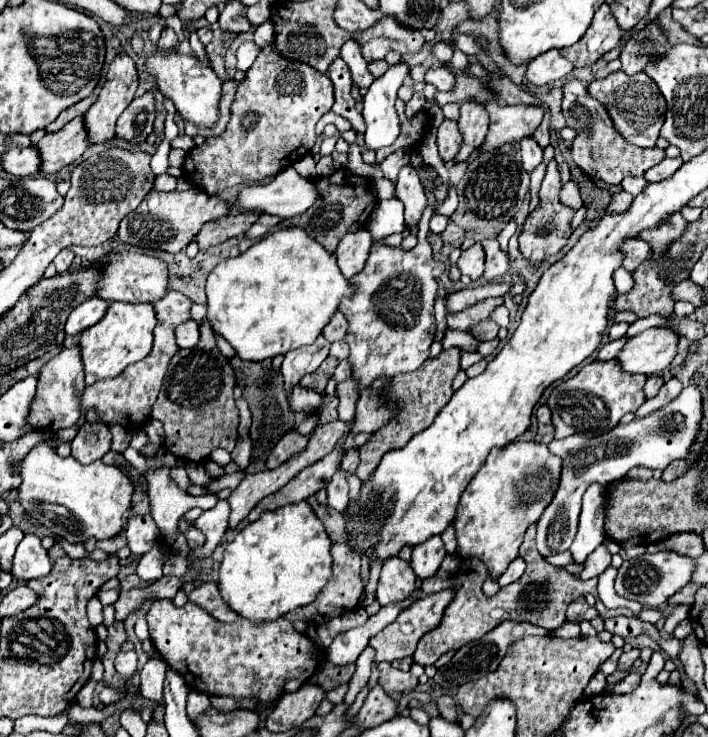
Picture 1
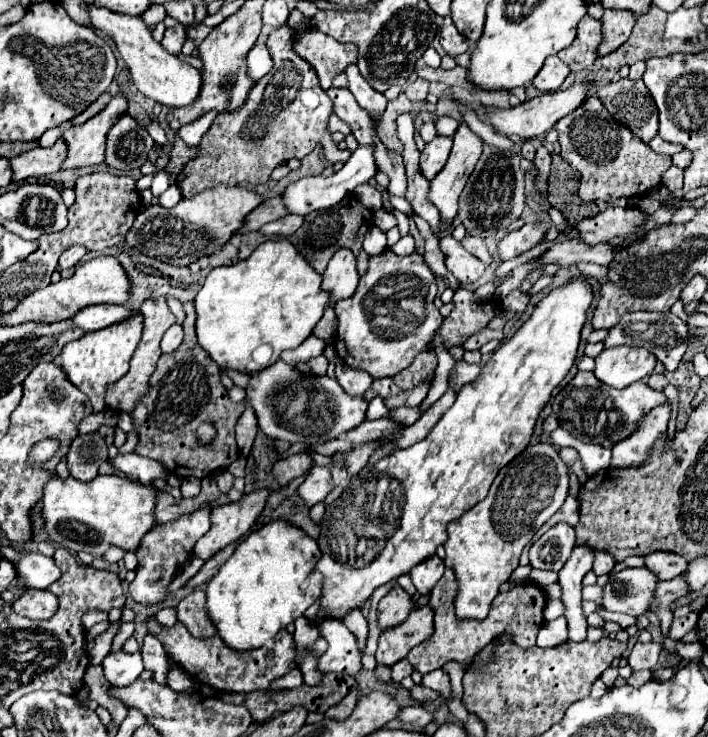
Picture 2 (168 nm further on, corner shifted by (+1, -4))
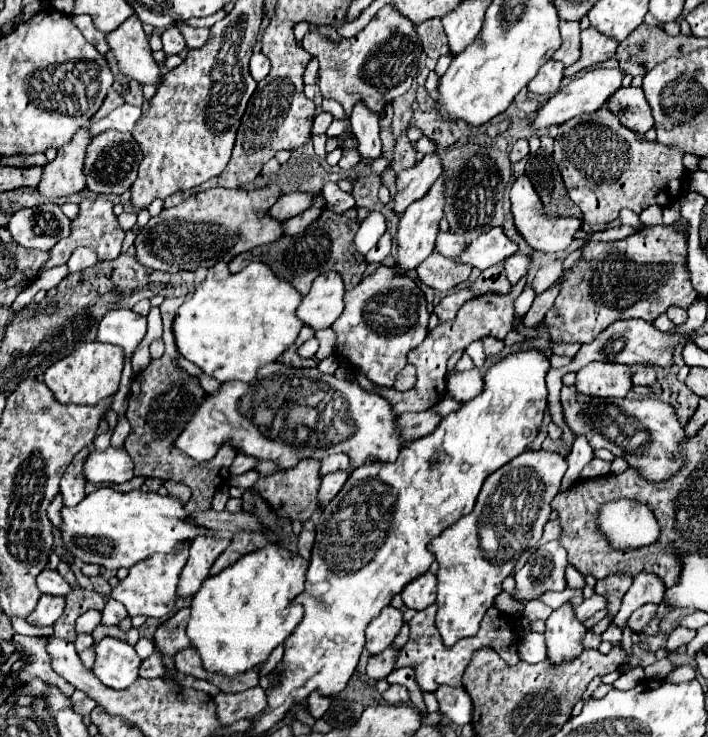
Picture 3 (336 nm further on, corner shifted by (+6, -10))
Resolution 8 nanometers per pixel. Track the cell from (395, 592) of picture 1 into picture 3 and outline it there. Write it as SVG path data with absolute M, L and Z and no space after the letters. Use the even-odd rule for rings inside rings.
M386 606L378 618L374 618L370 622L370 626L366 628L366 650L374 656L380 654L382 650L386 650L392 640L398 636L402 628L402 612Z

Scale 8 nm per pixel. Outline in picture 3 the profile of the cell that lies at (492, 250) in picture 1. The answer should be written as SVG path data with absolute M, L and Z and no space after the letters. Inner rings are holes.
M438 232L436 238L436 252L446 256L446 258L454 258L458 256L462 250L466 248L466 240L460 234L452 234L452 232Z

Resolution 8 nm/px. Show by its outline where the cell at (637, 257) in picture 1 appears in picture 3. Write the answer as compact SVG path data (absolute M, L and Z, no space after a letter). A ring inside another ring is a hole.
M512 254L510 258L506 258L502 262L504 270L506 270L506 278L510 284L516 284L530 268L530 256L522 256L522 254Z

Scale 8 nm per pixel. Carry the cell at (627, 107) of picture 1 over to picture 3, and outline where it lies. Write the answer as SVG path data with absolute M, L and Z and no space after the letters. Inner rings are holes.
M620 88L616 94L612 94L612 98L606 102L608 110L612 114L618 114L620 122L638 132L644 134L646 130L650 130L654 126L654 118L652 118L652 110L644 98L644 92L640 88Z

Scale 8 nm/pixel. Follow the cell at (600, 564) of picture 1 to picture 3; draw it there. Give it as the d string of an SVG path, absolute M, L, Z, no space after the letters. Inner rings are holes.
M568 566L566 568L566 584L568 584L568 588L584 588L584 576L574 566Z

